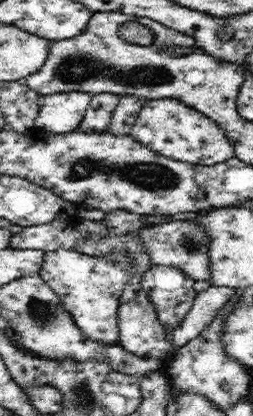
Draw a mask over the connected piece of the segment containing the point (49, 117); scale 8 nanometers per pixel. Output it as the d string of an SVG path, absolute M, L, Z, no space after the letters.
M82 91L59 92L46 96L40 95L40 112L36 117L34 129L56 134L66 134L75 131L92 99L92 95Z

